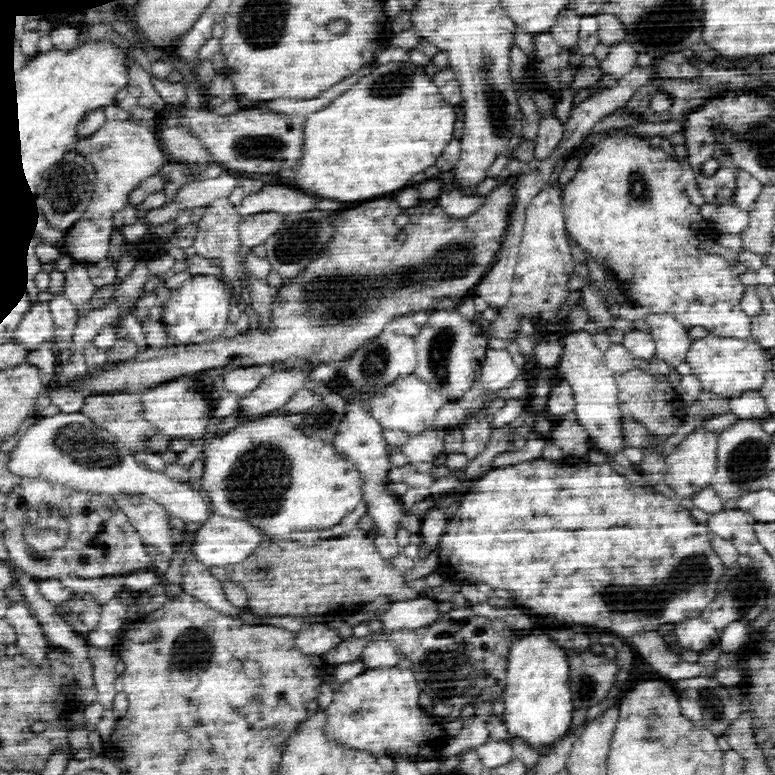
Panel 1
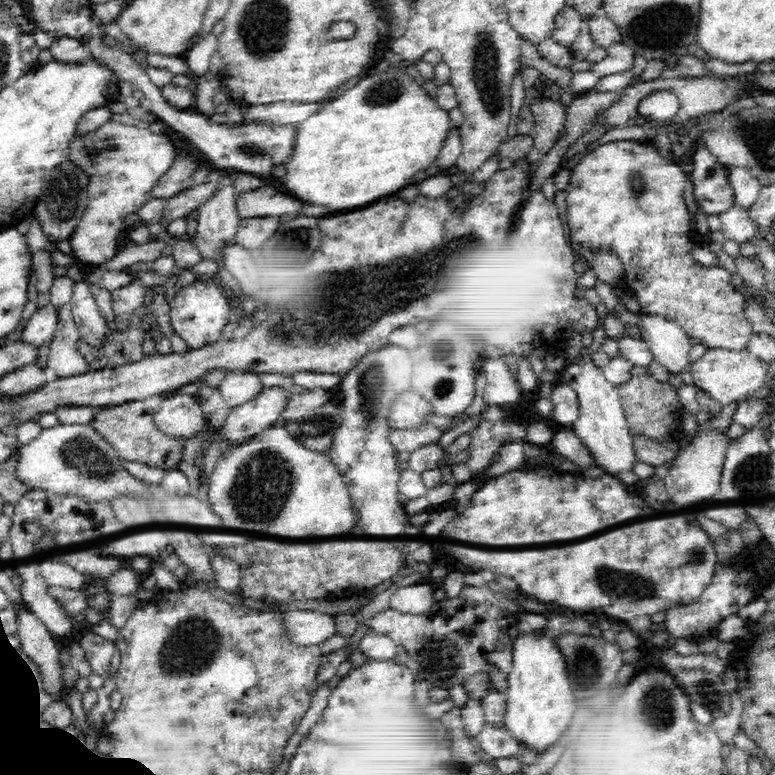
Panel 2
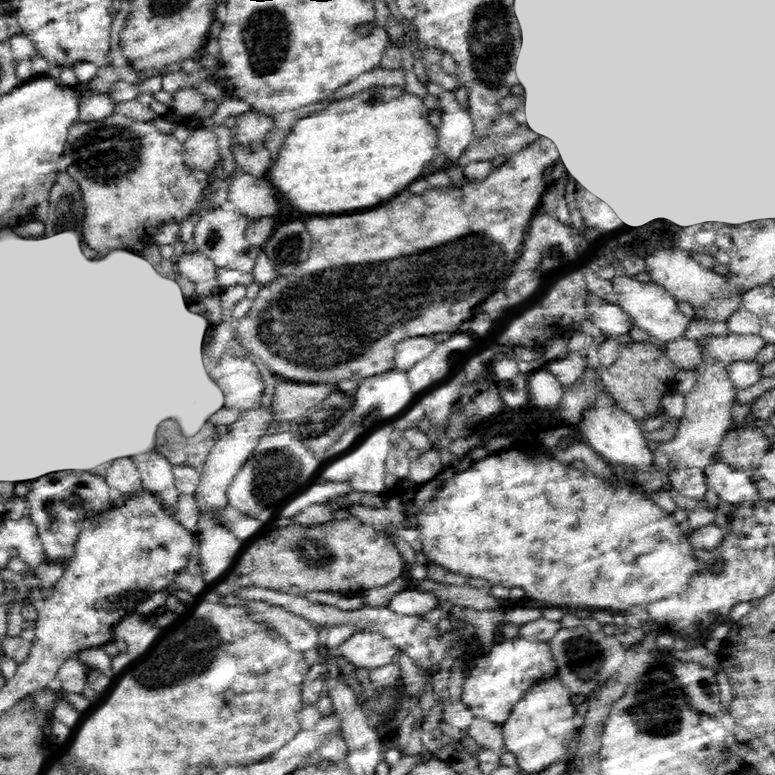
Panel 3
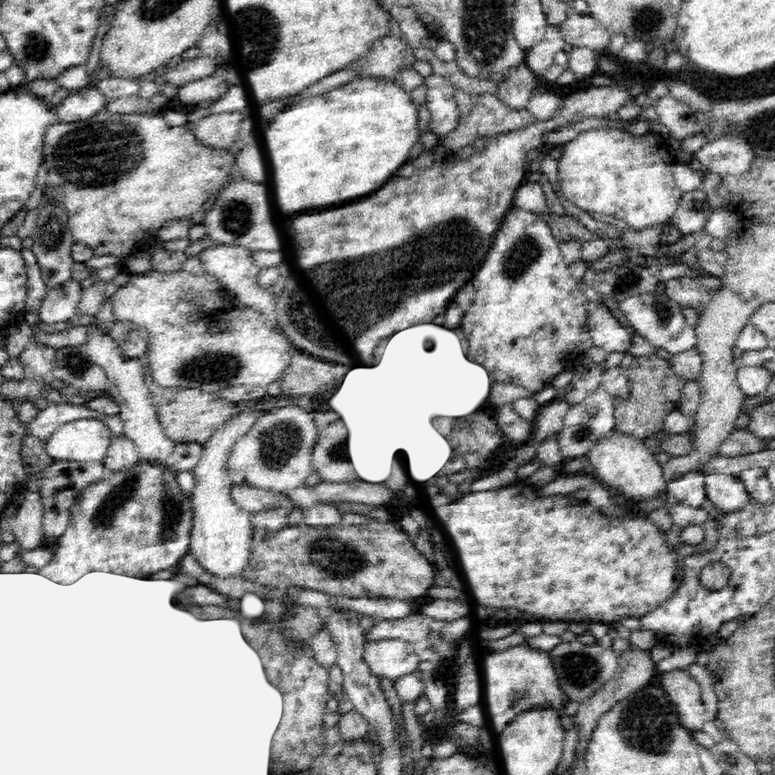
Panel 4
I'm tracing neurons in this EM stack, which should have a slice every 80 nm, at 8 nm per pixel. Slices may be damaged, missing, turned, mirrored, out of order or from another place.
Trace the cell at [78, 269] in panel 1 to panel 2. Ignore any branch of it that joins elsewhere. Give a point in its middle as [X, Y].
[91, 325]

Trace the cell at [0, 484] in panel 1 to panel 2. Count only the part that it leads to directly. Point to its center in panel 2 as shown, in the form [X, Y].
[4, 481]

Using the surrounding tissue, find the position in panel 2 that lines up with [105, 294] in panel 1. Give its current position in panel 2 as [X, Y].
[105, 298]

